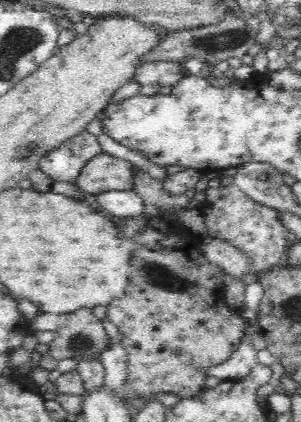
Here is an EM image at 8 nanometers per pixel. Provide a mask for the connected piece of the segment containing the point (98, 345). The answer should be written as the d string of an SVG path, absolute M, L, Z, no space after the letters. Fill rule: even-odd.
M87 307L69 313L67 321L57 331L57 339L49 344L49 353L57 361L89 361L100 359L107 345L109 339L101 320Z

